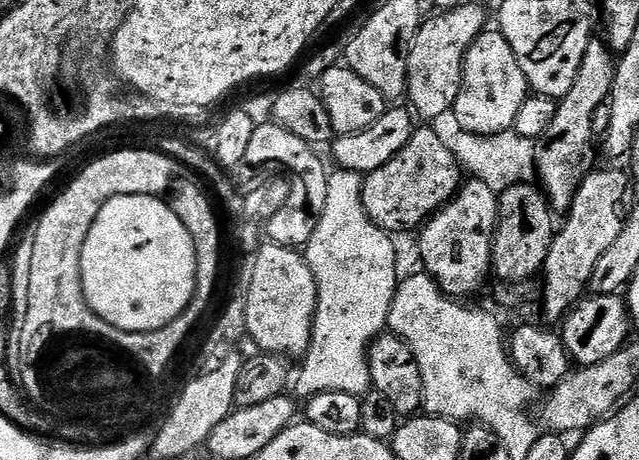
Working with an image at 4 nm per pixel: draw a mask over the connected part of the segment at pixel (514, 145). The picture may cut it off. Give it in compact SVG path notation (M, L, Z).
M459 127L442 129L441 137L445 147L454 157L465 174L473 179L483 179L495 193L501 193L514 185L529 182L536 169L537 144L535 140L520 136L515 130L483 136L470 134Z

